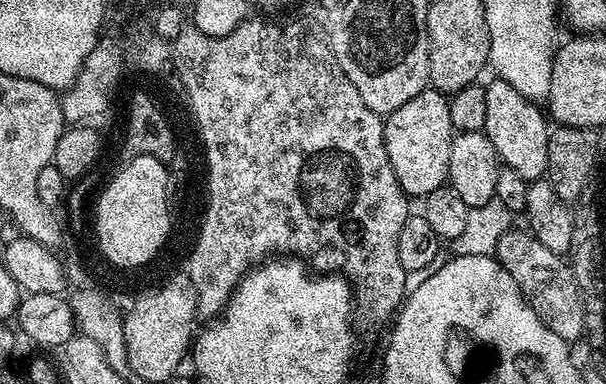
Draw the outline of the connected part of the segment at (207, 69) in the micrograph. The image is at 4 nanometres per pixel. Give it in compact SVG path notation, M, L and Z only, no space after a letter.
M253 16L227 36L202 37L201 34L194 33L194 30L186 30L185 34L177 37L180 39L180 42L177 42L177 64L182 77L185 78L186 86L189 86L193 95L197 117L201 119L201 128L204 130L212 163L212 205L209 206L208 221L205 222L204 234L200 246L197 246L196 254L193 255L192 263L193 280L199 290L198 319L212 320L218 317L229 303L229 297L235 292L242 278L254 266L266 261L274 252L284 252L286 255L307 260L314 271L341 275L352 289L356 309L360 313L362 310L373 322L388 323L401 309L407 297L407 285L405 286L407 271L403 264L399 264L397 245L399 231L403 229L403 224L411 213L409 207L411 198L399 184L395 168L391 168L391 160L387 160L382 115L367 108L355 84L351 84L343 68L339 68L339 60L335 60L335 52L331 52L326 31L322 27L320 30L319 27L312 26L309 22L264 22L263 19Z

